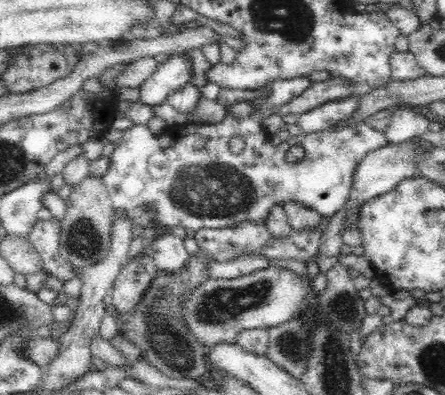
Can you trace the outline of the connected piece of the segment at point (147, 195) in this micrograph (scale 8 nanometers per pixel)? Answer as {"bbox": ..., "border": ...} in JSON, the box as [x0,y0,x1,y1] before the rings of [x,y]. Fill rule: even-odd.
{"bbox":[102,77,389,231],"border":[[[305,77],[291,80],[277,78],[263,88],[255,89],[261,93],[255,100],[244,100],[252,108],[245,117],[236,118],[231,111],[226,110],[221,122],[213,126],[174,126],[157,135],[150,131],[146,124],[136,124],[123,131],[120,141],[110,156],[110,166],[102,176],[102,181],[107,187],[113,203],[114,214],[127,215],[134,221],[135,226],[149,226],[151,220],[157,220],[159,227],[184,227],[193,231],[201,228],[225,228],[233,226],[241,220],[251,220],[258,224],[265,224],[268,219],[267,212],[273,204],[293,199],[299,201],[319,212],[321,216],[329,218],[335,215],[349,200],[353,188],[353,174],[355,168],[363,157],[373,150],[377,150],[389,143],[384,132],[375,130],[366,122],[340,126],[336,124],[325,131],[299,134],[291,137],[284,146],[273,147],[267,140],[262,129],[262,122],[267,116],[275,113],[279,106],[299,96],[311,82]],[[238,134],[246,142],[244,149],[239,154],[229,151],[227,143],[230,138]],[[293,145],[301,146],[303,158],[295,162],[287,162],[285,149]]]}

